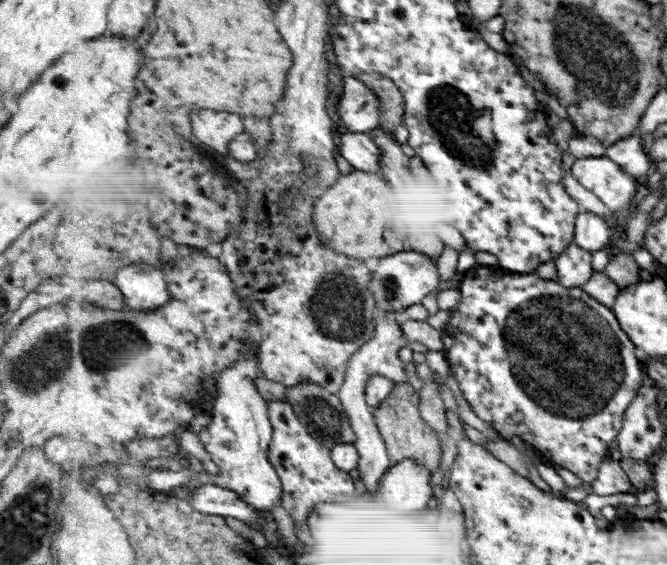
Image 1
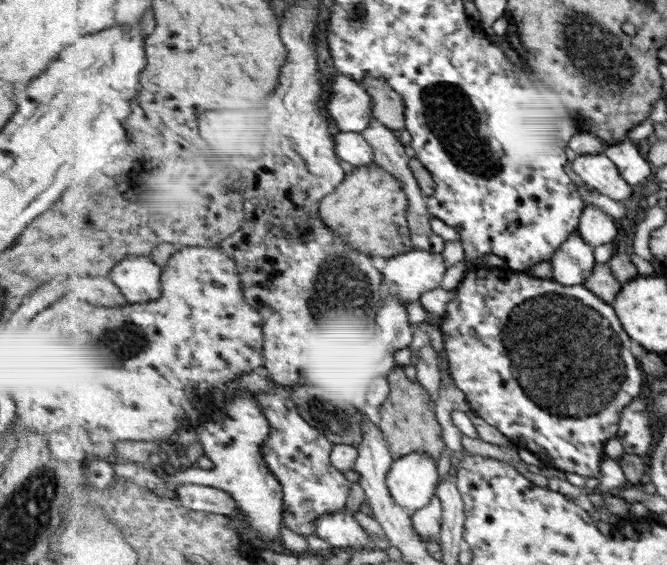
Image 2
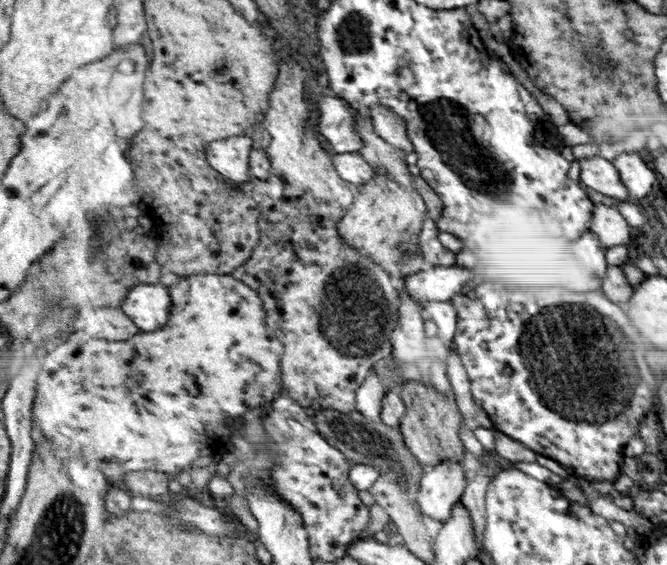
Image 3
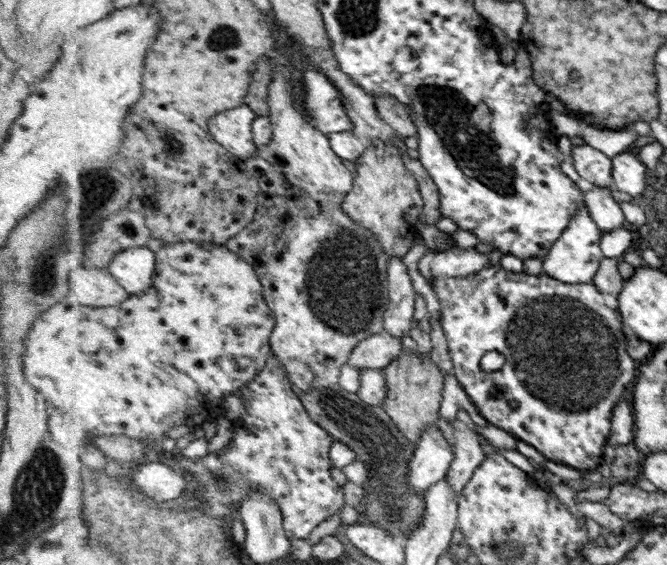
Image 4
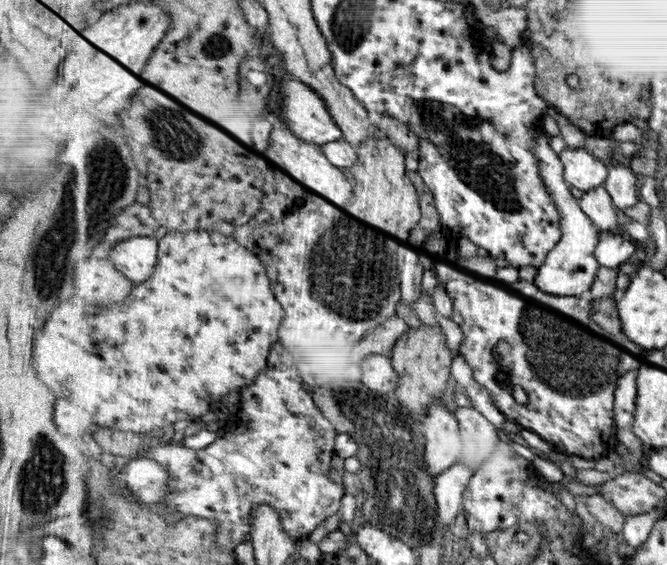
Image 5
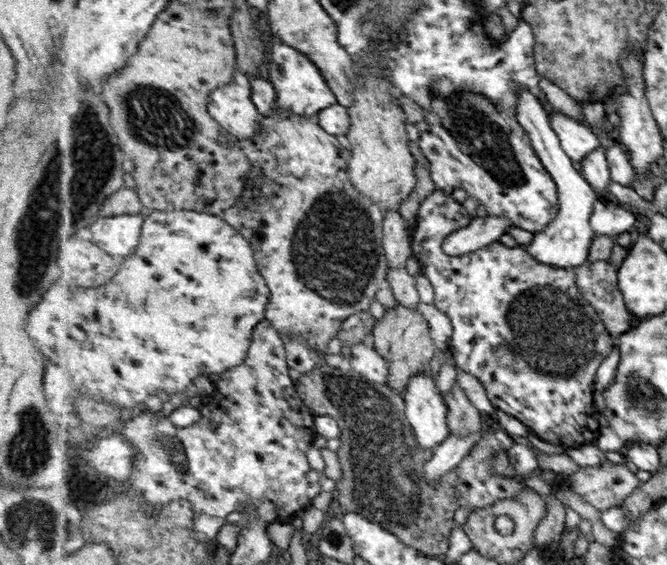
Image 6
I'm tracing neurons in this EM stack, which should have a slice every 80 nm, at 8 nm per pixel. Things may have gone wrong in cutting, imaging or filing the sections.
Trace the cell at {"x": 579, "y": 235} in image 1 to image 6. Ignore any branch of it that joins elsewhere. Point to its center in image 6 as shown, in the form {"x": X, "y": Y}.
{"x": 597, "y": 169}

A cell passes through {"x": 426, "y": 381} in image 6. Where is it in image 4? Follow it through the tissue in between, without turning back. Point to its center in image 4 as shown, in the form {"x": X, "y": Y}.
{"x": 434, "y": 460}

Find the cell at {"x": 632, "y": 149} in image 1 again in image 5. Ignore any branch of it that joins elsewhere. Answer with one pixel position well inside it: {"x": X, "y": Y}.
{"x": 624, "y": 183}

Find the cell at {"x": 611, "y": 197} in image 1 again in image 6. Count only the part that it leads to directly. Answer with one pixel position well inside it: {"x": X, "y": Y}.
{"x": 580, "y": 140}

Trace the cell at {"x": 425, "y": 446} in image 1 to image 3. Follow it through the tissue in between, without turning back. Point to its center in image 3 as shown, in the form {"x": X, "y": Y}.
{"x": 432, "y": 430}

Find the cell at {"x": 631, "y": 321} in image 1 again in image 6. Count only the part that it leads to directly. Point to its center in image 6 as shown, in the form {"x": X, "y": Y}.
{"x": 650, "y": 279}

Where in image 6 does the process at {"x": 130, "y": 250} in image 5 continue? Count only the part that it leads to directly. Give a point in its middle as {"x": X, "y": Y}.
{"x": 121, "y": 236}

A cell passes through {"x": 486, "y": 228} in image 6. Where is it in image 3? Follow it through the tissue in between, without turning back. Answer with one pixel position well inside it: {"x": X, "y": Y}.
{"x": 434, "y": 284}

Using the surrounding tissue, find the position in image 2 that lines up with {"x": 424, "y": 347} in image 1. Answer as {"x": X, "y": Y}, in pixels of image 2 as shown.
{"x": 424, "y": 347}

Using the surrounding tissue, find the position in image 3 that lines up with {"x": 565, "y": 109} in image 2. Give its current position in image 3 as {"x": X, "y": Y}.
{"x": 566, "y": 118}

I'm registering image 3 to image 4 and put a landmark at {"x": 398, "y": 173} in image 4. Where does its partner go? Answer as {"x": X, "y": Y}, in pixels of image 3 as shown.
{"x": 403, "y": 191}

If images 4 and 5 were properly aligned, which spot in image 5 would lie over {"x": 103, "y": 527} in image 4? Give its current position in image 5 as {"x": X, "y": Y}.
{"x": 104, "y": 525}

